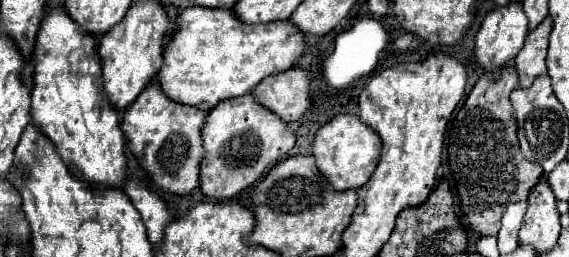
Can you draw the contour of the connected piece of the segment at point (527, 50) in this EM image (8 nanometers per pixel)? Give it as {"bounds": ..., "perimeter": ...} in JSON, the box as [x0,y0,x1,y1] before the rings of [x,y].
{"bounds":[513,16,551,88],"perimeter":[[[547,16],[533,32],[529,32],[525,46],[515,56],[513,64],[519,74],[519,86],[531,88],[533,80],[547,74],[545,58],[547,58],[547,44],[551,34],[551,18]]]}

